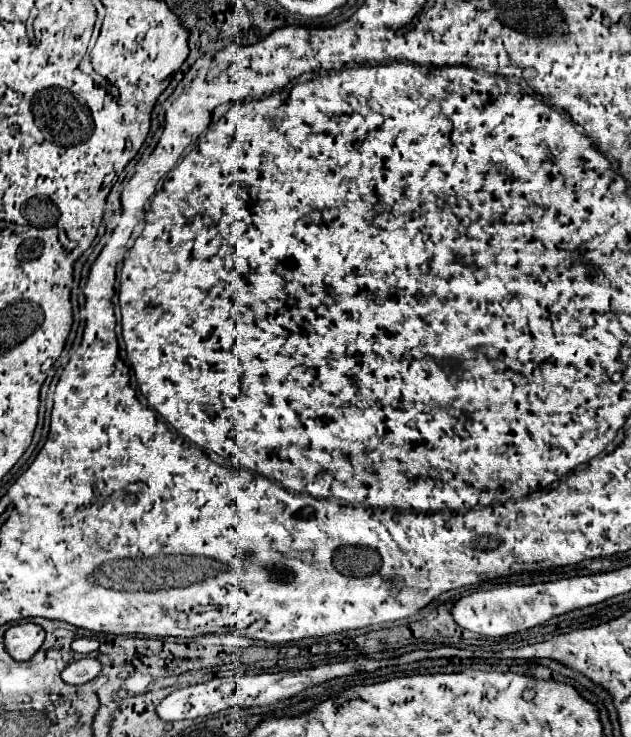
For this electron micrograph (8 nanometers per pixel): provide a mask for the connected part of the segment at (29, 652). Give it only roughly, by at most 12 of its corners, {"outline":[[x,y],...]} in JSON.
{"outline":[[34,622],[12,624],[4,644],[12,658],[26,662],[46,632]]}

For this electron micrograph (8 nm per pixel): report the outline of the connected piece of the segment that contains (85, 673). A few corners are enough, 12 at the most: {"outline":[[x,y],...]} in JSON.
{"outline":[[80,658],[62,670],[68,684],[86,684],[98,676],[96,658]]}

